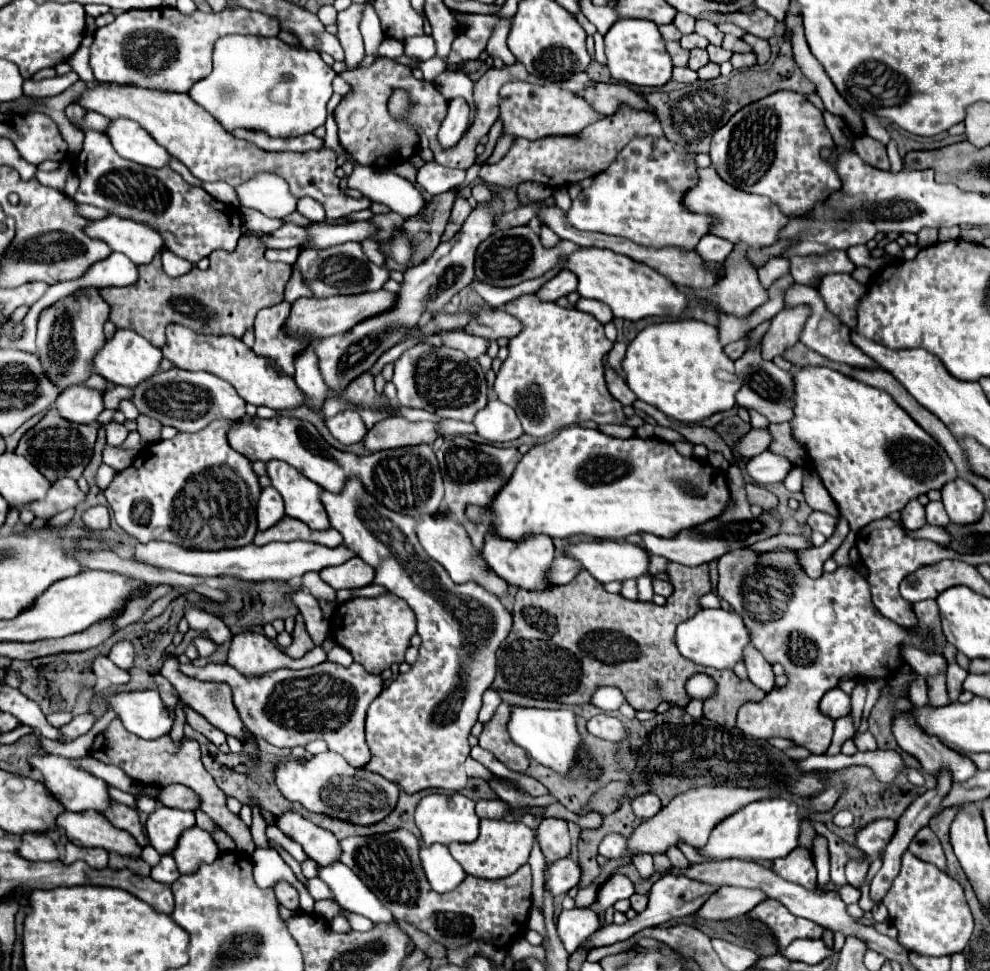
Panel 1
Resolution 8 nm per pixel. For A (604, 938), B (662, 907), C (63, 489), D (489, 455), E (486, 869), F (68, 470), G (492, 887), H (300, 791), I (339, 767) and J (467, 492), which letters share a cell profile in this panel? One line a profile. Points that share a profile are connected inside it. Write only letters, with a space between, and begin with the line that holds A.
A B
C
D J
E
F
G
H I

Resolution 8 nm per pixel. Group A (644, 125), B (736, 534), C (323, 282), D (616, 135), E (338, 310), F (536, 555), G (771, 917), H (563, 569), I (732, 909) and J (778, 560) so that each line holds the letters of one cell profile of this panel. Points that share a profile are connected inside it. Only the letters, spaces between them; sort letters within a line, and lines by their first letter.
A D
B
C
E
F
G
H
I
J

